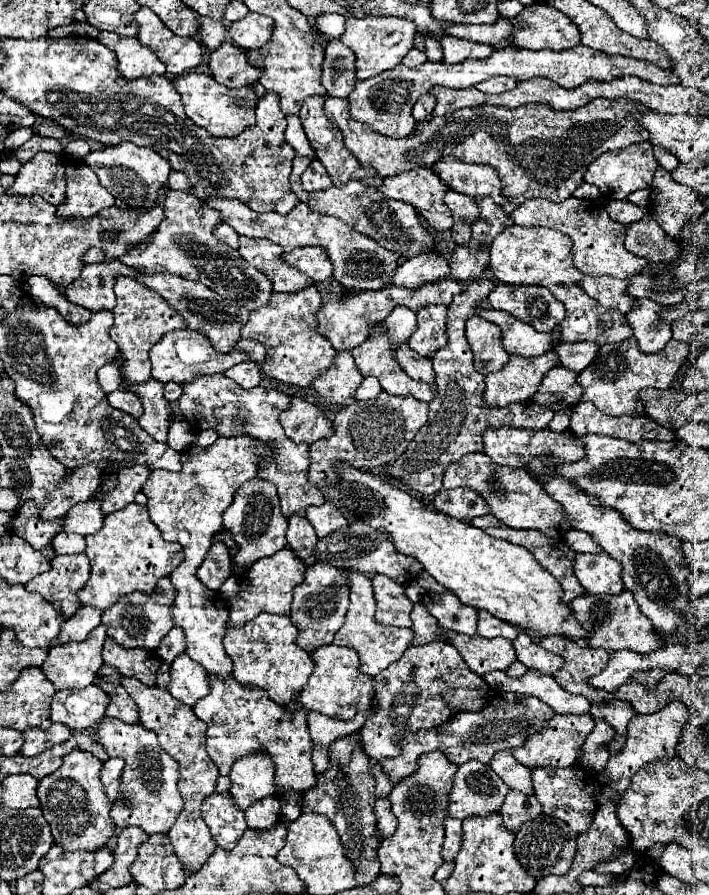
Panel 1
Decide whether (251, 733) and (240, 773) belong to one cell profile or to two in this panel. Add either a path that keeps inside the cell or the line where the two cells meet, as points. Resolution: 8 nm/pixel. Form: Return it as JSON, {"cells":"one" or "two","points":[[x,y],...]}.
{"cells":"two","points":[[229,776],[233,764],[239,758],[262,751],[267,753],[274,762],[277,795]]}

